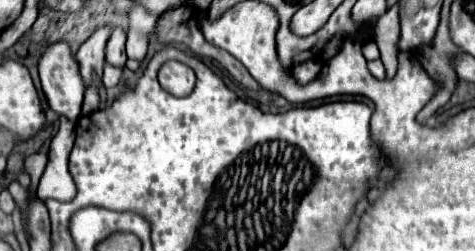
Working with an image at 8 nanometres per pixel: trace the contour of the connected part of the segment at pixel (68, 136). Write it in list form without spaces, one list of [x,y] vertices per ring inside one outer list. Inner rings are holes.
[[[65,116],[59,118],[61,128],[51,142],[49,148],[49,164],[41,176],[37,196],[41,200],[55,198],[61,202],[69,202],[69,196],[75,196],[75,182],[67,170],[67,158],[75,142],[75,122]]]

